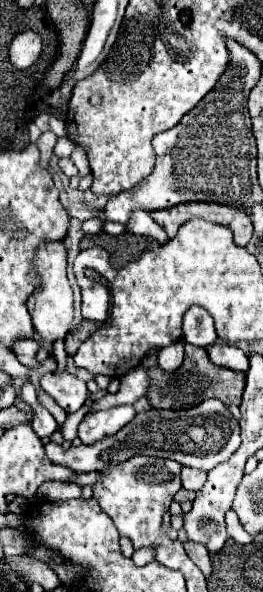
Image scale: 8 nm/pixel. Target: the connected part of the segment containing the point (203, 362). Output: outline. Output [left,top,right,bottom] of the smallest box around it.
[144,344,244,410]

